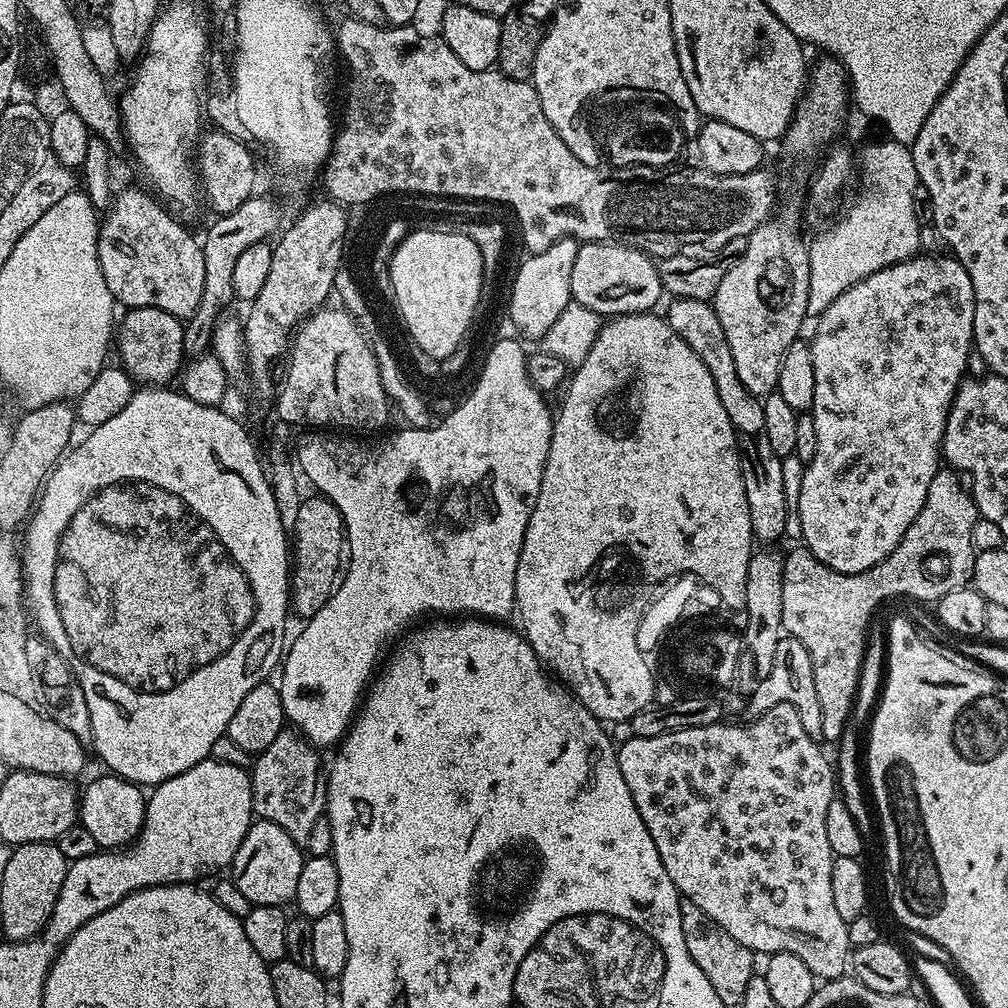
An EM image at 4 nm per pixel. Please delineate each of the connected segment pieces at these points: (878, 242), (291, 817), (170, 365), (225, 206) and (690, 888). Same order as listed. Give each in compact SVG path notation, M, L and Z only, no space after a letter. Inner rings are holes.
M884 140L866 145L860 156L858 152L860 193L849 206L848 213L837 215L831 221L833 224L808 244L810 294L806 310L809 317L820 317L838 294L850 290L850 286L862 282L862 278L888 265L909 260L921 249L922 227L916 220L915 208L919 180L912 151L907 145Z
M285 730L266 746L254 760L250 768L252 777L252 811L261 820L274 822L274 826L282 826L290 838L294 838L297 844L307 845L310 838L310 830L314 827L314 822L325 815L328 803L328 781L326 779L326 764L320 761L321 753L311 740L301 736L295 730Z
M130 308L119 317L115 347L120 347L120 360L124 372L133 381L144 386L164 386L181 371L186 360L184 351L185 325L181 317L166 314L157 308Z
M208 130L201 135L198 147L194 152L194 171L198 177L198 188L208 199L213 213L225 216L242 202L246 202L257 191L256 188L256 160L247 148L247 143L238 138L230 138L230 134Z
M779 704L770 710L766 710L761 716L749 719L749 724L727 724L721 722L711 724L710 726L694 726L690 730L674 730L666 734L658 734L654 738L638 738L633 736L625 744L619 745L616 750L618 758L618 770L622 770L622 778L626 778L626 786L630 790L630 798L634 798L634 806L638 806L638 814L642 814L642 822L646 822L646 830L650 830L650 838L654 838L654 846L658 846L658 858L662 858L662 866L666 866L666 874L670 874L670 882L678 885L681 897L694 903L695 906L704 911L710 918L728 932L730 938L736 939L742 946L748 947L752 953L771 954L773 952L785 952L786 954L798 954L798 958L802 958L802 962L806 962L806 966L810 966L810 970L816 976L817 981L827 982L829 980L837 980L839 976L845 975L850 968L850 945L848 943L848 923L842 916L828 916L828 904L833 904L834 900L828 900L828 896L834 896L832 888L828 888L828 884L820 884L820 880L830 880L830 870L832 869L832 861L834 859L830 850L830 842L826 835L826 810L830 810L830 802L837 799L838 796L838 777L834 771L834 764L831 759L824 757L824 752L820 749L821 745L810 738L810 734L806 734L806 729L802 726L802 718L798 718L798 710L794 710L794 706L789 704Z

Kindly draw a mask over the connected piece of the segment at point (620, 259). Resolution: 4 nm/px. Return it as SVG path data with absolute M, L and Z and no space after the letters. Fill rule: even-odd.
M590 240L580 244L578 258L574 258L574 271L570 274L570 290L575 303L586 306L586 310L594 310L594 314L601 318L651 312L657 307L655 304L659 302L660 296L665 295L657 261L641 248L618 244L614 240Z

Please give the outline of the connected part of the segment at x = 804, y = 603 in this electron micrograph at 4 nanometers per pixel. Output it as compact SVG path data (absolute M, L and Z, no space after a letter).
M937 470L934 474L918 518L910 522L910 530L902 534L902 542L878 566L858 574L842 574L818 562L809 548L796 546L785 555L782 626L810 654L825 741L839 742L849 731L848 719L851 721L854 716L872 611L887 596L913 596L916 600L935 602L950 594L950 590L972 584L977 554L972 541L974 522L978 519L976 504L971 491L960 485L961 477L955 471L944 471Z

